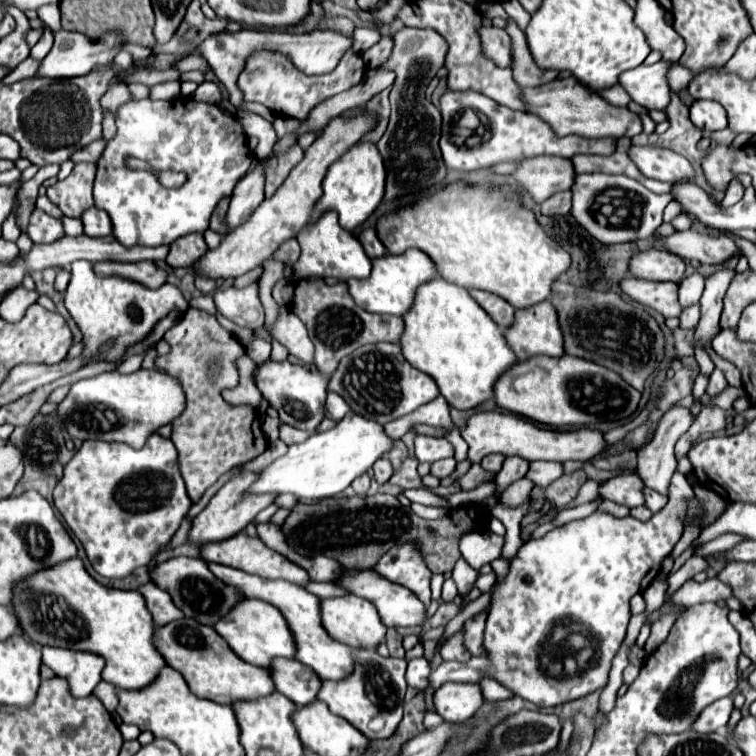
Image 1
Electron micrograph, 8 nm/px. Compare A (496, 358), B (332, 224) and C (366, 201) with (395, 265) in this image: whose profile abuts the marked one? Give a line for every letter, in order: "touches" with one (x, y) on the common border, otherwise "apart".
A: touches (415, 291)
B: touches (362, 278)
C: apart

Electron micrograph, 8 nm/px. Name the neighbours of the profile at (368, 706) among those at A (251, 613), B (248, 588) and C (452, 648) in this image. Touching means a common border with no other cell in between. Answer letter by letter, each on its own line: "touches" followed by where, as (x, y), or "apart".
A: apart
B: touches (348, 670)
C: apart

